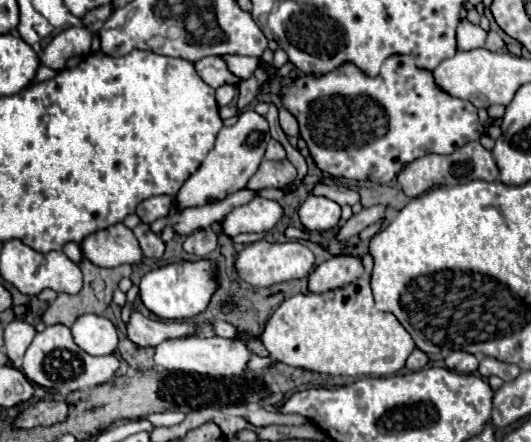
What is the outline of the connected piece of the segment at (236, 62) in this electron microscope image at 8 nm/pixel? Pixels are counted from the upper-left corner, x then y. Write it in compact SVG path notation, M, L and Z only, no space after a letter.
M224 56L224 60L228 62L228 68L240 76L242 80L250 78L252 72L256 70L256 66L260 64L258 58L248 58L248 56Z

